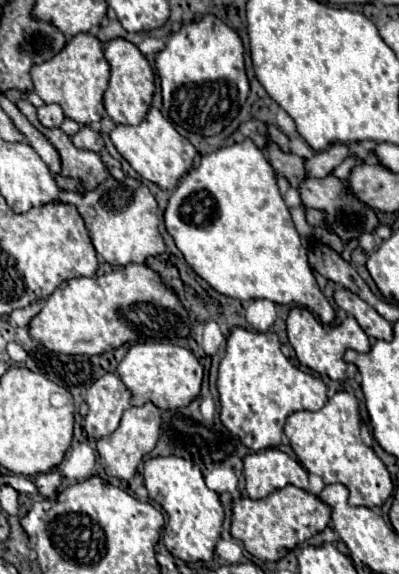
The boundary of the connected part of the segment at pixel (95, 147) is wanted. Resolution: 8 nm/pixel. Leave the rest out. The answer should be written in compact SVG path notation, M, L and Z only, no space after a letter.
M82 126L78 130L78 134L72 138L72 144L76 148L82 148L82 150L90 150L90 152L100 152L104 148L104 140L100 138L98 132L94 132L92 128L88 126Z

